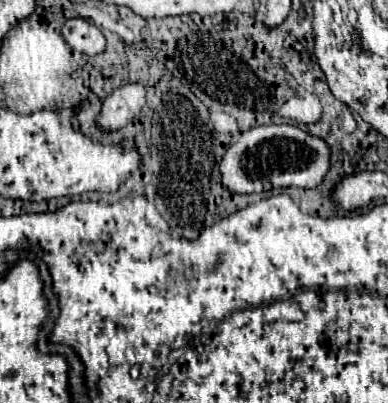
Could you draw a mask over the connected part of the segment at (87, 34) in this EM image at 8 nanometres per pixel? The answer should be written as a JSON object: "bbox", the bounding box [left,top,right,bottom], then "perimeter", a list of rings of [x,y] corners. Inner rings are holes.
{"bbox":[63,18,105,54],"perimeter":[[[83,18],[69,20],[63,28],[63,36],[65,36],[67,44],[79,52],[99,54],[105,50],[105,38],[103,38],[101,30]]]}

